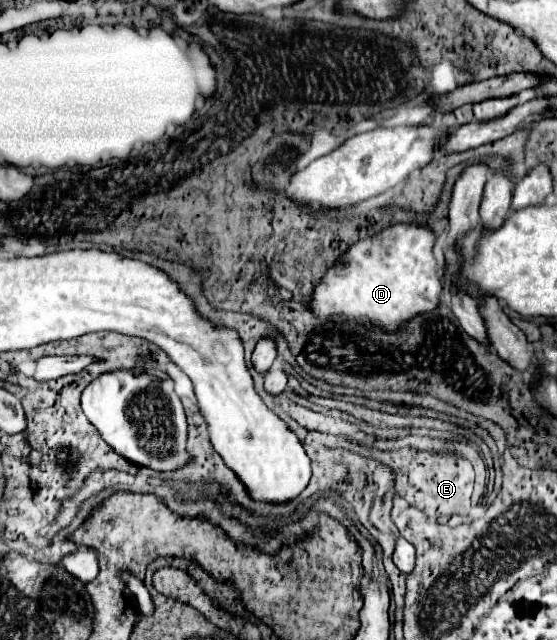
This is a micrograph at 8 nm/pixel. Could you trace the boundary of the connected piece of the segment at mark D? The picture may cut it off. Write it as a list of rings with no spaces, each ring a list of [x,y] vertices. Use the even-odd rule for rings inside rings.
[[[393,225],[375,237],[367,237],[355,243],[343,255],[343,267],[339,269],[339,273],[327,275],[315,287],[311,307],[315,309],[319,317],[341,313],[347,319],[357,321],[359,325],[375,323],[383,331],[395,331],[397,327],[405,325],[405,321],[409,321],[411,317],[431,311],[439,305],[443,283],[437,275],[437,259],[433,255],[433,245],[435,245],[435,233],[431,233],[425,227],[415,227],[415,225]]]

